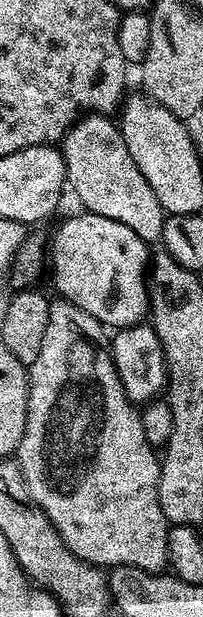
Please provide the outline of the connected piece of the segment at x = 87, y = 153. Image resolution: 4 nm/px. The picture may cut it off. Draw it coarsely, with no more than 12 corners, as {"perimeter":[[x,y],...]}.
{"perimeter":[[82,116],[61,140],[83,211],[149,246],[166,213],[119,125]]}

